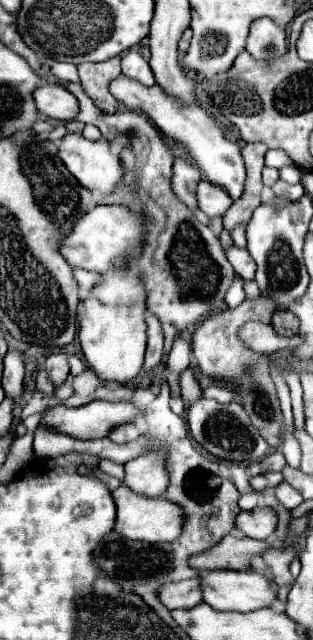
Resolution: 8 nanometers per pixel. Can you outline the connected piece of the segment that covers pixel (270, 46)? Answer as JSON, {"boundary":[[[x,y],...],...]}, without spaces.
{"boundary":[[[263,17],[253,21],[249,37],[247,37],[247,47],[251,57],[255,59],[275,59],[285,55],[287,51],[287,37],[285,37],[285,29],[275,25],[271,19]]]}

